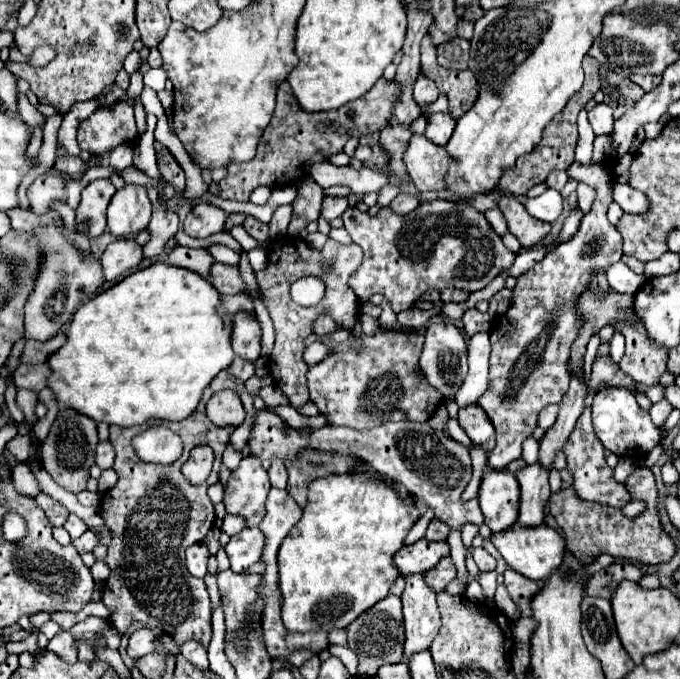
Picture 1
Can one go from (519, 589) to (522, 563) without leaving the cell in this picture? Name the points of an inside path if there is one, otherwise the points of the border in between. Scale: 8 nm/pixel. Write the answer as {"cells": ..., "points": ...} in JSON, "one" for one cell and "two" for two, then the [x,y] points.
{"cells":"two","points":[[509,567],[512,568],[512,570],[518,572],[518,574],[522,574],[522,576],[530,578],[530,580],[545,581]]}

